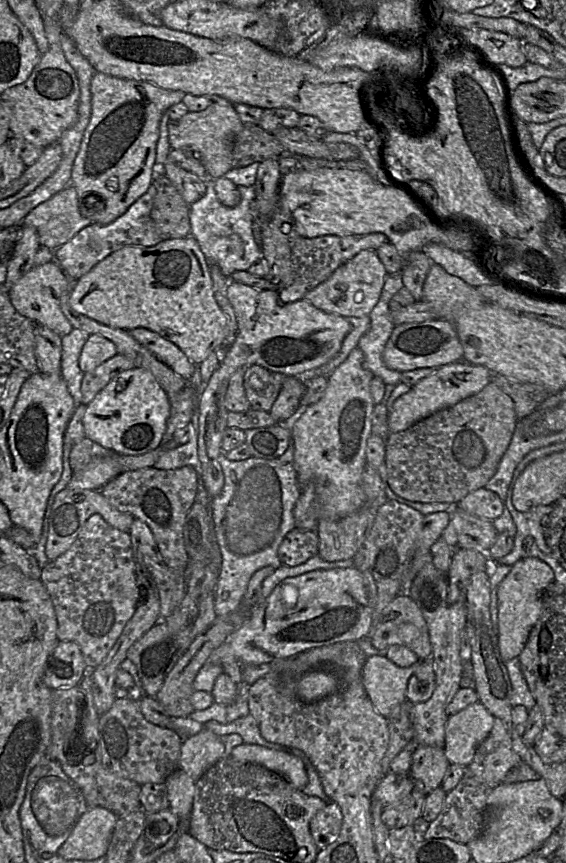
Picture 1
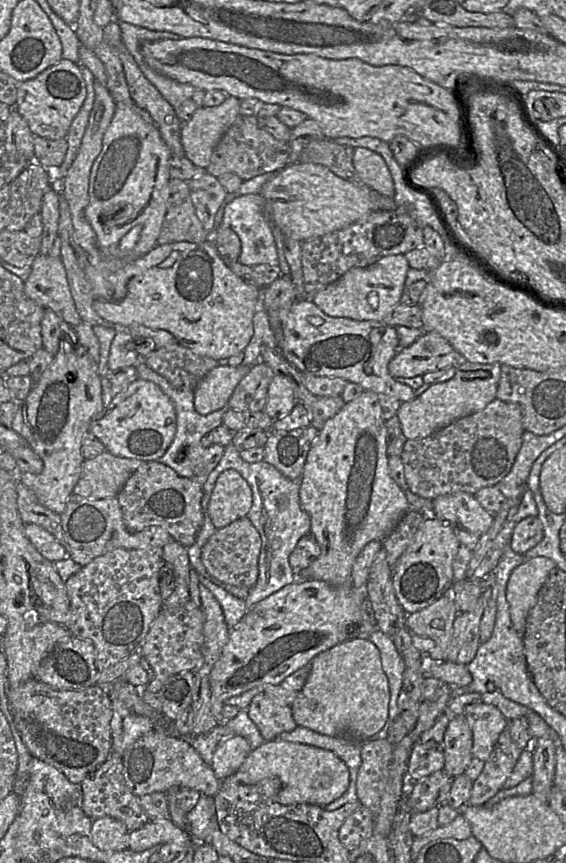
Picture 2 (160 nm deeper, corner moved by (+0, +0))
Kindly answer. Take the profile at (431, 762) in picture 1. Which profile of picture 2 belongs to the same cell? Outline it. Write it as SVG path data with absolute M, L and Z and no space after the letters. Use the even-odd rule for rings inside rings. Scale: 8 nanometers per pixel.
M453 716L443 737L444 767L451 777L462 775L472 761L473 735L465 716Z

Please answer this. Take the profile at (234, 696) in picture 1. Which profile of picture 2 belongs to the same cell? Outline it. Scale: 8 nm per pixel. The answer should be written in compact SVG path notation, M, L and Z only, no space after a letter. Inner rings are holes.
M265 694L256 695L246 711L266 741L274 740L281 733L298 726L289 705L281 706Z

